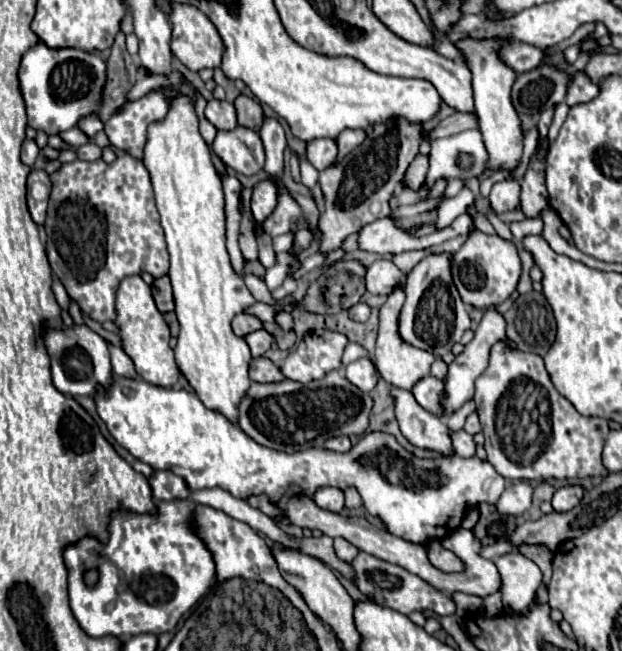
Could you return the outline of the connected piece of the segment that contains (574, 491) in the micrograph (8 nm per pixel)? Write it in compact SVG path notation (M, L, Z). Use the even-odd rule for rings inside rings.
M568 485L568 487L562 487L554 493L552 497L552 507L554 511L560 511L560 513L566 513L570 509L574 509L580 501L582 501L582 493L584 489L582 487L574 487L574 485Z

